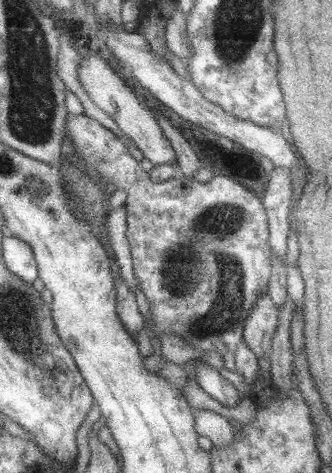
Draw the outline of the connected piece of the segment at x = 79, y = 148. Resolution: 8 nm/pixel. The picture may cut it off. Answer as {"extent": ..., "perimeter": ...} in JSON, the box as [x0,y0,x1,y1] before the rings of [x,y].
{"extent":[67,113,274,357],"perimeter":[[[86,113],[82,115],[69,115],[67,121],[67,136],[72,140],[74,146],[73,151],[79,154],[78,158],[84,159],[85,165],[94,173],[95,178],[99,178],[105,185],[109,185],[112,189],[121,188],[127,193],[126,205],[129,207],[129,222],[127,230],[127,239],[131,244],[133,264],[135,267],[135,274],[141,290],[149,303],[151,315],[156,328],[164,334],[173,335],[184,338],[187,344],[193,346],[196,355],[200,356],[204,353],[218,353],[225,357],[227,353],[236,355],[236,352],[243,344],[245,327],[249,316],[252,315],[255,304],[263,298],[263,294],[269,292],[269,285],[271,285],[271,277],[273,274],[272,259],[274,251],[270,246],[270,225],[268,224],[268,212],[264,204],[263,196],[247,189],[242,185],[241,181],[227,176],[216,174],[210,183],[193,181],[180,172],[167,181],[157,182],[151,179],[149,173],[143,171],[141,162],[137,161],[127,145],[119,138],[119,134],[114,131],[109,131],[92,117]]]}

